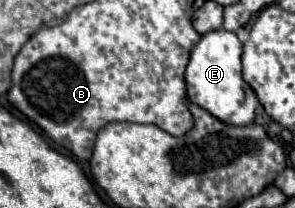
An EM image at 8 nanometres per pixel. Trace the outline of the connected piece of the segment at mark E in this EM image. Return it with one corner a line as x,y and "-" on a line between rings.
217,29
217,31
201,35
199,45
195,45
195,49
191,51
191,61
185,71
187,93
191,101
227,125
253,123
257,107
259,107
257,95
245,93
249,85
243,79
241,53
243,53
243,45
237,39
237,35
225,29

